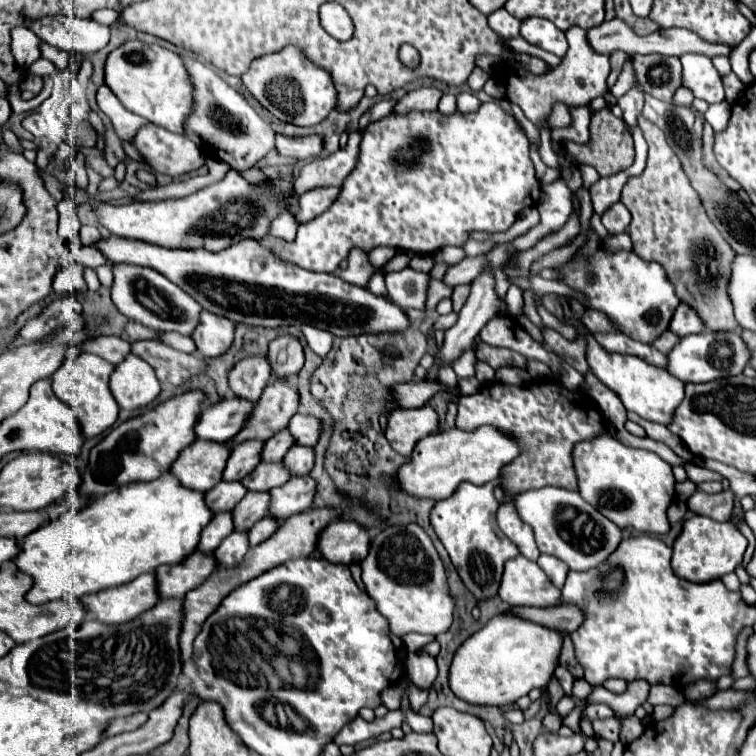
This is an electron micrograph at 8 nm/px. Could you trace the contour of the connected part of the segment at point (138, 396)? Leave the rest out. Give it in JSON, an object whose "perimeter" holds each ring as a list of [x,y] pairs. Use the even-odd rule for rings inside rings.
{"perimeter":[[[127,354],[111,374],[111,392],[117,404],[125,410],[135,410],[151,404],[159,394],[155,370],[135,354]]]}

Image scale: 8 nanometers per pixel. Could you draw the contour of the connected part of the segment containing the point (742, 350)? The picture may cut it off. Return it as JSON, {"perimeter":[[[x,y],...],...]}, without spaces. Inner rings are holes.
{"perimeter":[[[703,332],[685,336],[671,352],[669,352],[669,374],[683,382],[711,382],[717,378],[729,378],[741,374],[749,364],[751,352],[741,340],[739,332]]]}

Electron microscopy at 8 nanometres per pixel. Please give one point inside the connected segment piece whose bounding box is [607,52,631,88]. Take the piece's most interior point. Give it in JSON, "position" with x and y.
{"position":[618,59]}

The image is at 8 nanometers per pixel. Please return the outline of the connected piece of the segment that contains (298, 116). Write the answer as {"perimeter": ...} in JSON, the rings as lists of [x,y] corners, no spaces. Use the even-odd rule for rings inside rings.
{"perimeter":[[[285,46],[279,52],[259,56],[251,62],[249,70],[241,76],[245,88],[267,108],[275,118],[281,118],[287,124],[295,126],[315,126],[327,118],[327,114],[337,106],[337,90],[331,80],[331,74],[321,66],[315,66],[303,50],[295,46]],[[279,94],[291,96],[287,102],[279,102]],[[303,102],[303,108],[299,108]]]}

